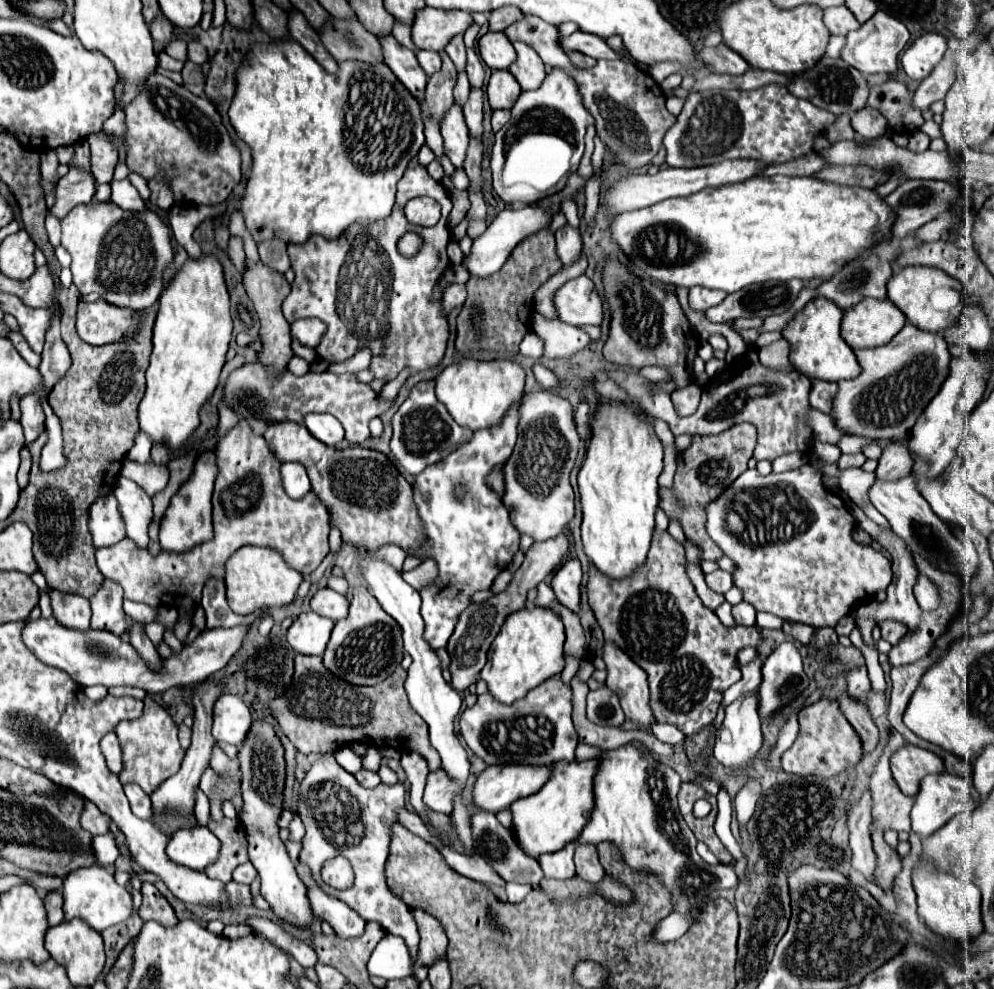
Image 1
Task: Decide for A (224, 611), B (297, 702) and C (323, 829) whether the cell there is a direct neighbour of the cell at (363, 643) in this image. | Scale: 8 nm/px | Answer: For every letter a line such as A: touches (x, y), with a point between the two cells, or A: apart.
A: apart
B: touches (353, 683)
C: apart

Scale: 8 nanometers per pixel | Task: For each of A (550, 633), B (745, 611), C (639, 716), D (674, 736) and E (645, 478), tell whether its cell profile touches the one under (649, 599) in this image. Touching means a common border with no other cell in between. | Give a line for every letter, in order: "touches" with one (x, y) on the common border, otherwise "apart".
A: apart
B: touches (745, 625)
C: touches (641, 668)
D: touches (672, 725)
E: touches (632, 572)

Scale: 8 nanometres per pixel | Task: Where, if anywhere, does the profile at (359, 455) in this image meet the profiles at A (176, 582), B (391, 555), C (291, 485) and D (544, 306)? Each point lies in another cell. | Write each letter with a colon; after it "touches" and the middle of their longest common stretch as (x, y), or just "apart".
A: touches (324, 505)
B: touches (392, 544)
C: touches (304, 469)
D: apart

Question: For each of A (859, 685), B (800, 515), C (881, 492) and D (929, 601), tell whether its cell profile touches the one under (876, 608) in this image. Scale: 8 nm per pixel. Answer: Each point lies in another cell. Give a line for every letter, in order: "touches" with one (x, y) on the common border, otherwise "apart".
A: apart
B: touches (891, 570)
C: touches (903, 540)
D: touches (914, 594)

